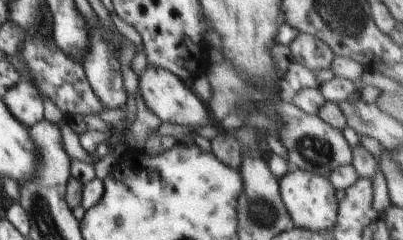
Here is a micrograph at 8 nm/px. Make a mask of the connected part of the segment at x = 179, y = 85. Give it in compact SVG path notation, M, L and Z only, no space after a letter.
M148 64L143 73L139 75L138 88L146 107L155 113L162 122L175 123L176 125L194 125L194 127L208 125L209 112L202 104L201 99L171 71Z

